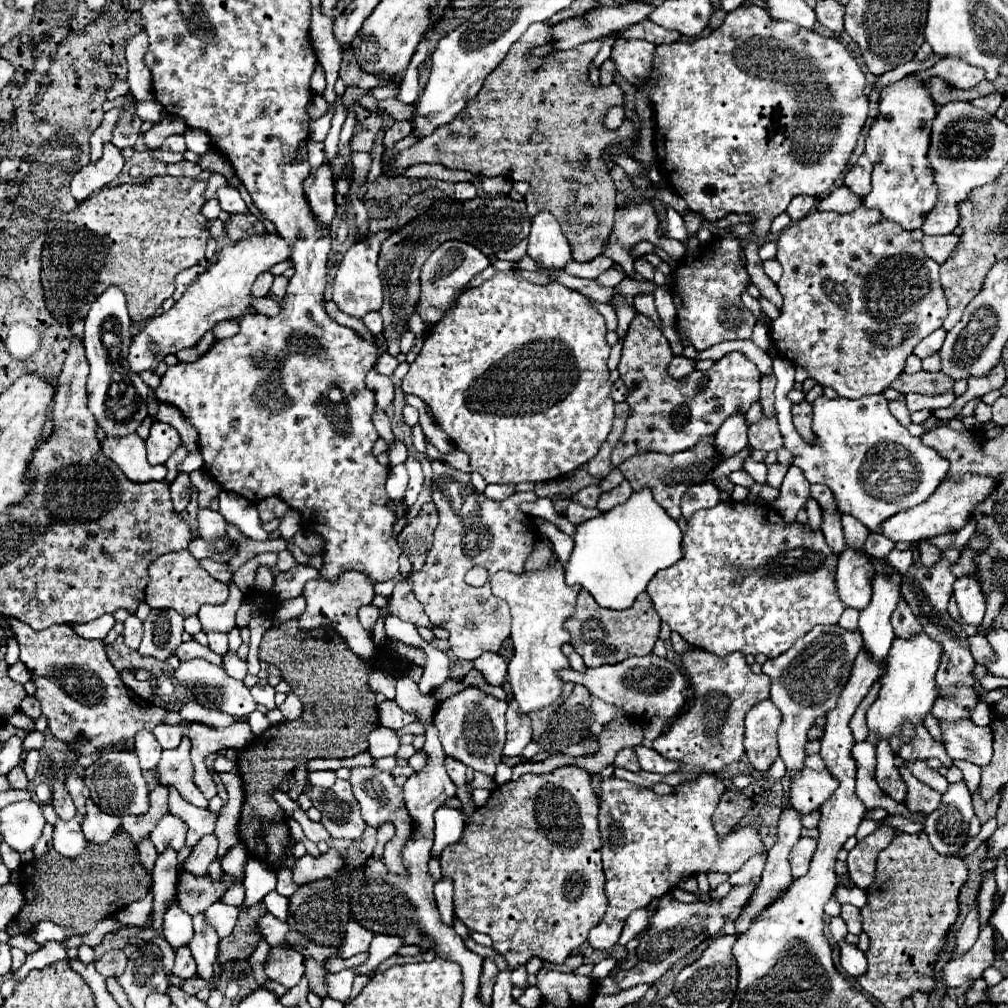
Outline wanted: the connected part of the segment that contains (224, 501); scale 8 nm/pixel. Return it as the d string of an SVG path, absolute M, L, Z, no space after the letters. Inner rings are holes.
M222 491L220 493L220 515L224 515L228 523L238 527L250 539L256 539L256 541L268 539L268 533L262 529L256 505L246 501L244 497L238 497L230 491Z

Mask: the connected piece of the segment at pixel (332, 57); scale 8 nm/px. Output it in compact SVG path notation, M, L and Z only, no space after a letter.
M320 7L312 9L310 39L312 39L312 47L316 51L318 63L326 71L326 83L328 85L324 91L324 99L330 103L330 99L334 99L334 81L338 77L342 53L340 53L340 45L334 39L334 33L332 33L332 19L322 15Z

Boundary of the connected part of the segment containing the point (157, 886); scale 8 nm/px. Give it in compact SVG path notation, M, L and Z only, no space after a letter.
M166 849L152 871L152 895L154 895L154 903L152 903L152 929L162 935L162 917L166 913L166 909L170 905L174 905L174 897L176 897L176 851Z

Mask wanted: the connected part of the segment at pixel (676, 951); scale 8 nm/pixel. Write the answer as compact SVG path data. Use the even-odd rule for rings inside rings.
M748 883L748 885L738 885L738 887L732 887L732 891L728 893L728 897L724 897L722 901L710 901L712 905L706 905L704 901L698 901L698 903L680 903L676 901L672 895L664 895L660 899L660 907L658 911L654 913L654 919L652 919L652 925L644 931L640 931L636 935L636 941L638 941L638 947L636 947L636 957L638 957L638 963L630 969L624 969L624 971L618 971L616 979L612 981L610 977L602 979L600 985L598 985L598 991L602 995L614 995L616 989L628 989L628 987L634 987L638 983L654 983L658 981L676 961L684 959L694 947L698 947L706 937L710 935L716 935L726 919L736 919L742 905L750 899L754 887L758 883Z

